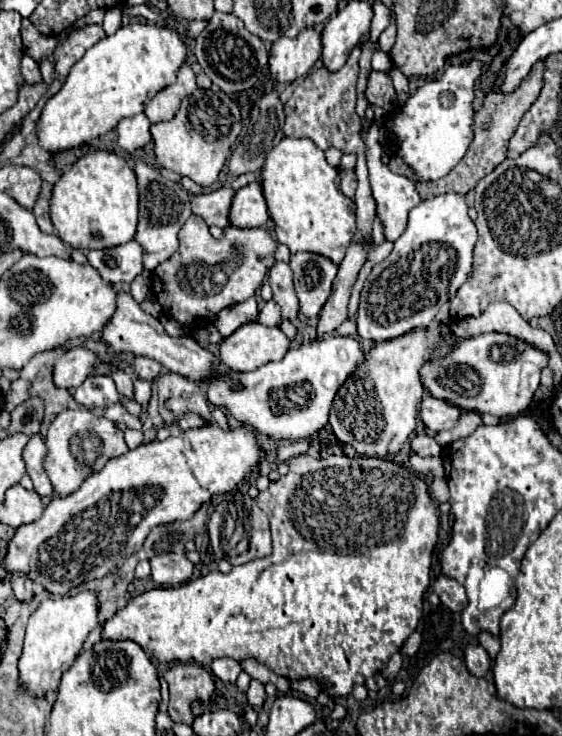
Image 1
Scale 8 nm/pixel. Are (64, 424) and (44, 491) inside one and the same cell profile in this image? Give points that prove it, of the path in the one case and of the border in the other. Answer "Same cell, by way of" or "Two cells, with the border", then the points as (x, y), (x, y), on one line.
Two cells, with the border (44, 435), (48, 449), (44, 460), (44, 468), (51, 480), (54, 493)

